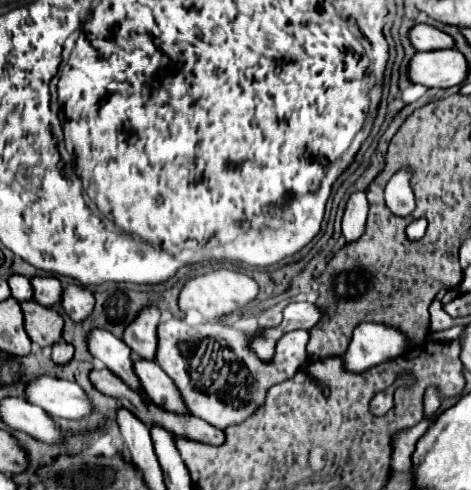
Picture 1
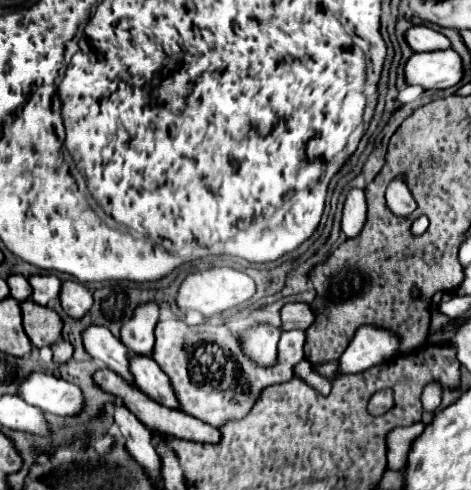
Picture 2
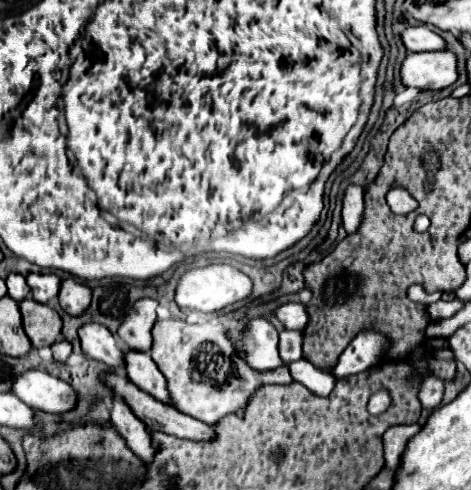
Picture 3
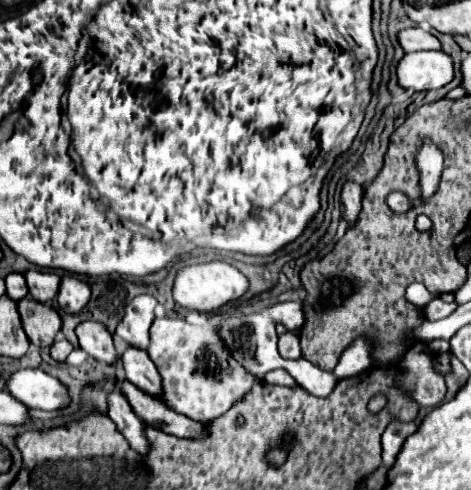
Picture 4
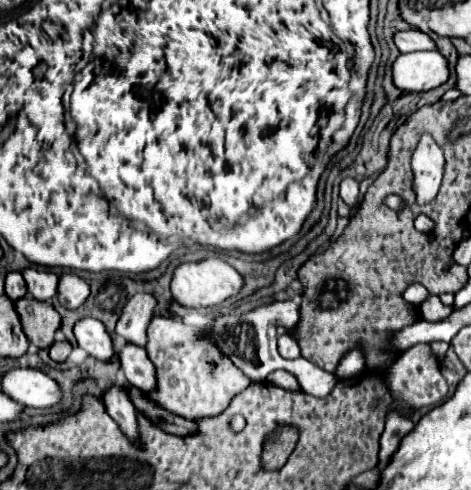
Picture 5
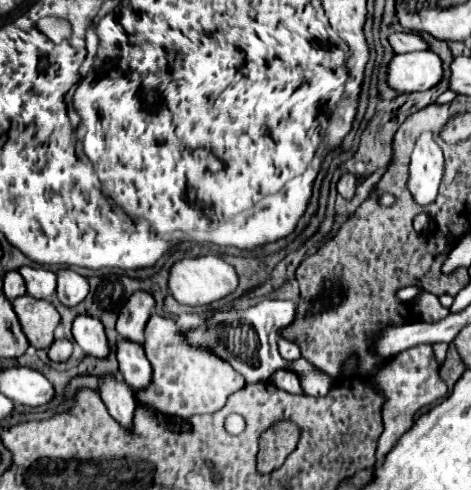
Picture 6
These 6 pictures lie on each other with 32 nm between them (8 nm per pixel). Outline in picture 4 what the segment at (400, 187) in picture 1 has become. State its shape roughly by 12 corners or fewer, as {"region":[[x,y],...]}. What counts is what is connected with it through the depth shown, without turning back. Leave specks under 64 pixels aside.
{"region":[[402,192],[386,198],[386,204],[394,212],[406,212],[410,200]]}

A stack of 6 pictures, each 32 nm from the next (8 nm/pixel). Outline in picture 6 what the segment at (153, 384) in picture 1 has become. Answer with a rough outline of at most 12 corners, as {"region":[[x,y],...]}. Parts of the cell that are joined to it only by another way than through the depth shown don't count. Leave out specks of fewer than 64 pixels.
{"region":[[132,340],[116,342],[118,370],[134,390],[148,386],[152,366]]}

